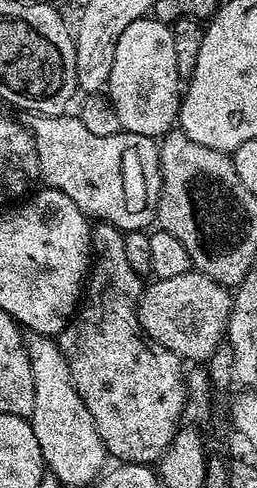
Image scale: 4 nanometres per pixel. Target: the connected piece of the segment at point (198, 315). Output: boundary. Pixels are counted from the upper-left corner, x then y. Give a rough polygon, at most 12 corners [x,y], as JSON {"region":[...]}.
{"region":[[191,271],[154,279],[138,322],[179,359],[209,362],[232,293]]}

